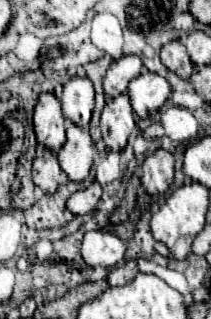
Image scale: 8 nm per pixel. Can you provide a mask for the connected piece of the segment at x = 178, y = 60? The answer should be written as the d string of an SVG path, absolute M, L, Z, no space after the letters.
M172 40L162 48L162 62L168 70L174 70L182 78L190 78L190 72L194 68L186 46L180 40Z

